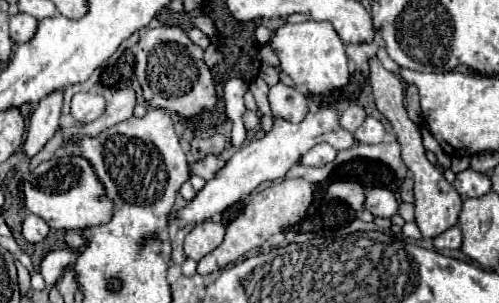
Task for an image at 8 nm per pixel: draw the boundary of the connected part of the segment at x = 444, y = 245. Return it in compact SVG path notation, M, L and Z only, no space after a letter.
M454 225L448 231L434 237L436 249L460 249L460 245L462 245L462 231L460 231L458 225Z

